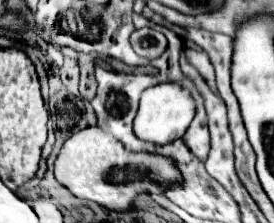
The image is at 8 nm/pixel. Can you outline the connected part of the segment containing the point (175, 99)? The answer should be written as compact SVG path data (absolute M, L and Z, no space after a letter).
M160 83L160 85L148 87L142 93L140 109L138 109L138 115L134 119L134 133L142 141L150 141L154 145L166 145L166 143L180 139L186 133L190 121L194 119L194 113L196 113L194 101L188 93L184 93L174 83Z

